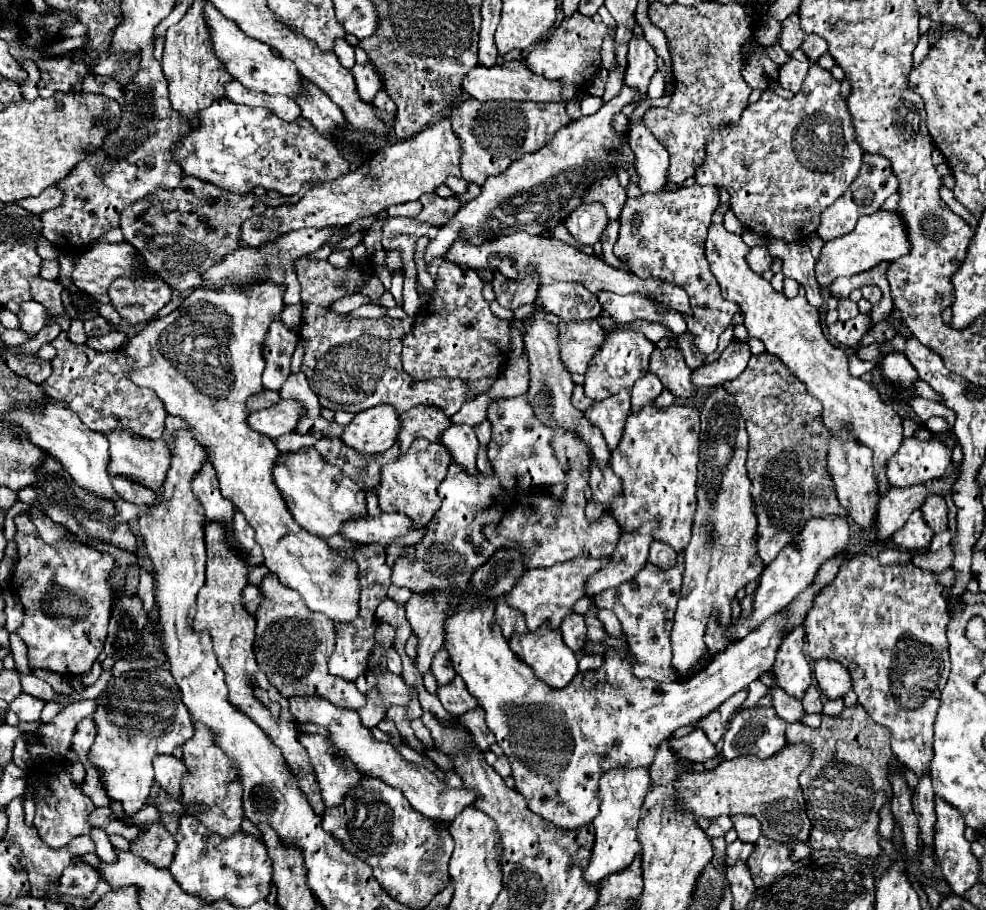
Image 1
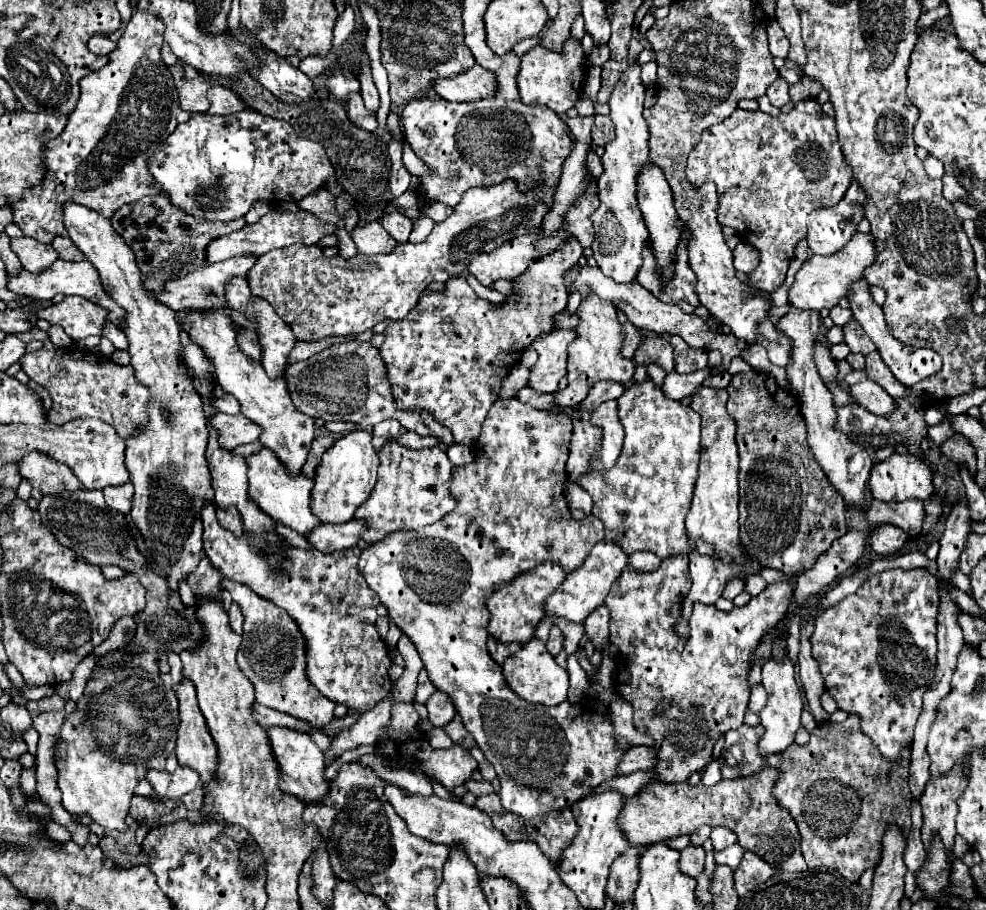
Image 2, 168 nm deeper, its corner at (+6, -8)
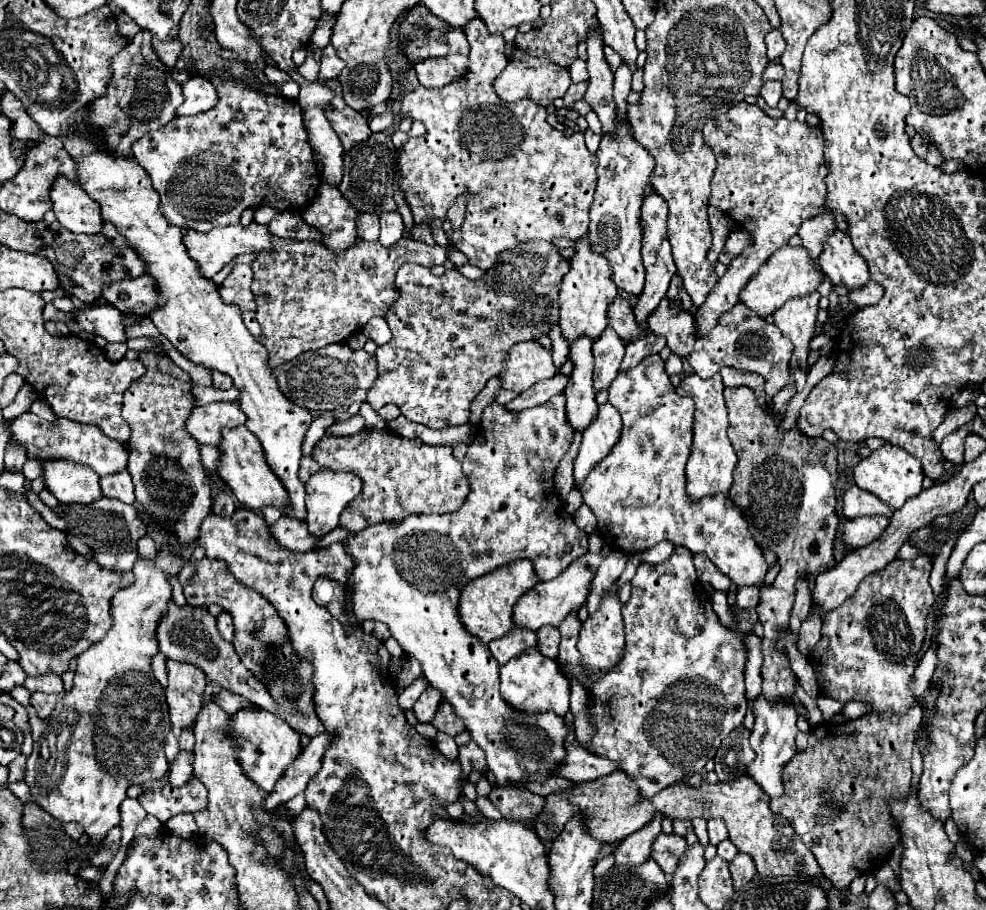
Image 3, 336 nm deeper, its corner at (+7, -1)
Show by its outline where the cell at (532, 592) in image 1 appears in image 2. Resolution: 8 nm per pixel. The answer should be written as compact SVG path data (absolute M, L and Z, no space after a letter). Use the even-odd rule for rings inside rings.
M544 562L524 574L518 574L512 582L500 584L486 600L486 608L490 612L490 620L486 626L488 634L504 644L508 642L524 644L532 640L532 632L542 620L542 598L546 598L546 594L552 594L562 584L562 578L566 578L566 572L558 564Z

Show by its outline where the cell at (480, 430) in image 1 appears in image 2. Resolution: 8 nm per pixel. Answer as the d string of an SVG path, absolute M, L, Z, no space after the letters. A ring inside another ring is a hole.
M566 238L554 254L530 264L518 278L514 278L514 296L506 298L498 308L490 308L466 282L466 278L450 278L442 290L420 296L418 304L406 318L390 322L386 326L386 340L380 346L382 360L386 364L388 382L398 410L426 410L436 422L452 430L458 444L474 446L480 434L480 426L498 398L502 378L520 362L522 352L540 336L556 328L556 314L568 304L568 288L564 284L566 272L576 266L582 256L582 246L576 238Z

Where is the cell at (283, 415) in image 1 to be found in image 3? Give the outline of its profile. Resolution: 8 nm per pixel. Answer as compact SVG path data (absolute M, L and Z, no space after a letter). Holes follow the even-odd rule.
M221 401L209 403L205 407L195 407L187 419L187 431L203 445L219 445L221 431L225 427L241 427L245 423L245 413L237 403Z

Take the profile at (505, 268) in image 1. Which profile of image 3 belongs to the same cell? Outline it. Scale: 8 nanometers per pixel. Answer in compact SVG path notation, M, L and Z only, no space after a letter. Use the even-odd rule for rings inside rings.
M481 17L465 25L465 35L471 45L469 53L469 73L459 81L445 87L417 87L403 95L401 117L421 121L427 133L417 139L409 139L399 157L401 169L401 189L405 201L411 207L415 223L439 217L443 221L449 241L469 259L471 265L487 271L497 263L501 251L509 251L527 243L531 239L583 239L589 227L589 207L593 203L593 193L597 185L597 157L585 147L583 133L573 133L565 137L561 131L547 123L547 109L531 99L521 99L517 103L501 103L493 91L493 81L507 65L505 41L501 35L491 35L481 21ZM471 193L465 223L459 231L451 231L445 223L447 209L455 203L457 195Z

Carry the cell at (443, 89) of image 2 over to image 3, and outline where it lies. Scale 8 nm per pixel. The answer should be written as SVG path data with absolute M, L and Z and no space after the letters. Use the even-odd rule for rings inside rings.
M447 55L441 59L425 59L415 65L419 83L425 87L441 87L465 75L469 59L465 55Z

